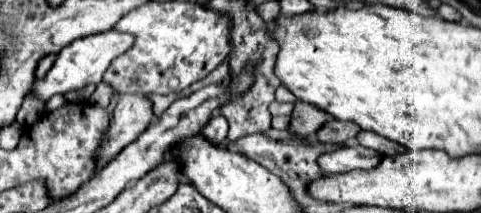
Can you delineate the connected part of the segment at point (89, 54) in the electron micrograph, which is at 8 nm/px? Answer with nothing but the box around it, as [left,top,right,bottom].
[29,30,133,102]

